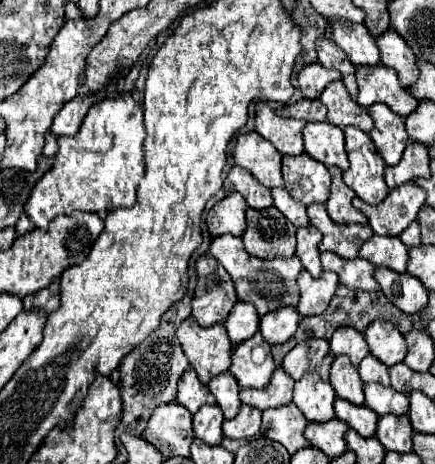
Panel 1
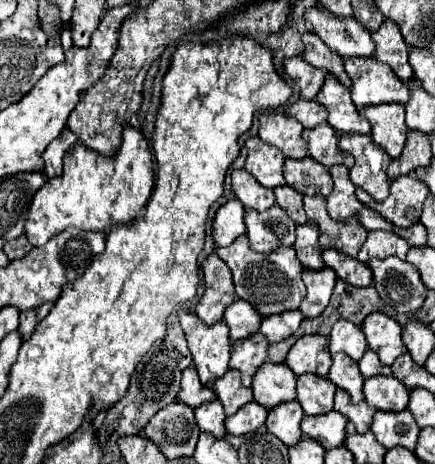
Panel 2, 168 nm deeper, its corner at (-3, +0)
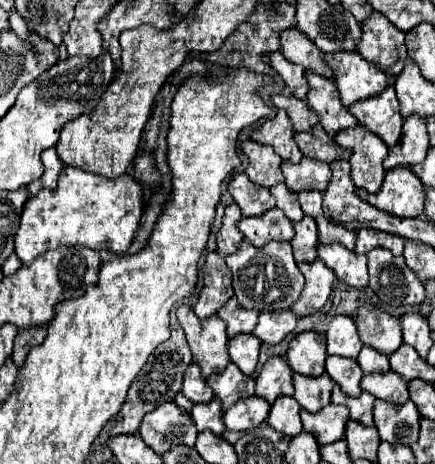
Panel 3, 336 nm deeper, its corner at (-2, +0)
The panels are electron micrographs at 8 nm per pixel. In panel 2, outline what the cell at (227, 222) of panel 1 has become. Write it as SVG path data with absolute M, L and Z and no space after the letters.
M238 198L228 200L216 210L214 222L212 222L212 236L216 246L230 246L234 238L242 236L246 232L244 224L244 206Z

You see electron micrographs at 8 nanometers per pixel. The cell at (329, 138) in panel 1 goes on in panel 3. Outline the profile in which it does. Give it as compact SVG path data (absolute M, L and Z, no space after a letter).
M315 126L313 130L307 130L307 132L297 132L295 142L307 158L315 158L315 160L321 160L321 162L327 162L327 164L331 164L335 160L347 160L351 156L349 150L341 148L319 126Z

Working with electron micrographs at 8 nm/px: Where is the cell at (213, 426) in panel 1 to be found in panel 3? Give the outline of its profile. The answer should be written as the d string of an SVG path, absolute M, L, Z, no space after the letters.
M213 398L207 404L195 404L193 410L191 410L191 418L193 418L199 432L211 430L217 436L221 436L225 432L223 410L221 410L221 402L217 398Z

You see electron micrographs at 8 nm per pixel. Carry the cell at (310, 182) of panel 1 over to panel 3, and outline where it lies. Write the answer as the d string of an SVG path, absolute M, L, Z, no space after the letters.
M303 158L299 164L283 162L281 170L285 174L285 184L293 192L301 190L319 190L323 192L331 180L331 168L329 164L323 164L319 160Z

